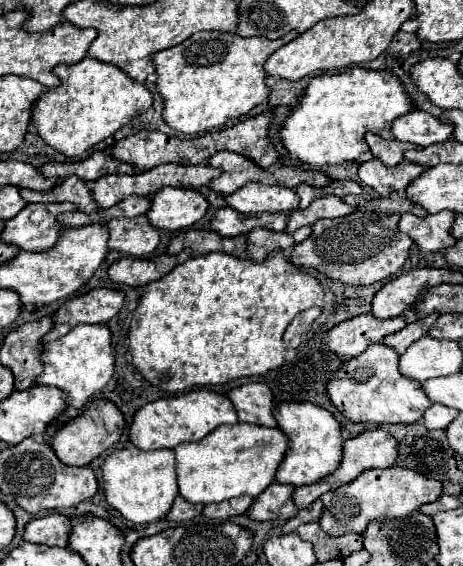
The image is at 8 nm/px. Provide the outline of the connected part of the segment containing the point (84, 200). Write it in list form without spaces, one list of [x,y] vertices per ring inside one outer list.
[[[69,176],[49,192],[35,192],[35,190],[21,190],[21,196],[25,202],[73,202],[77,208],[85,214],[91,214],[97,210],[91,188],[85,180]]]

